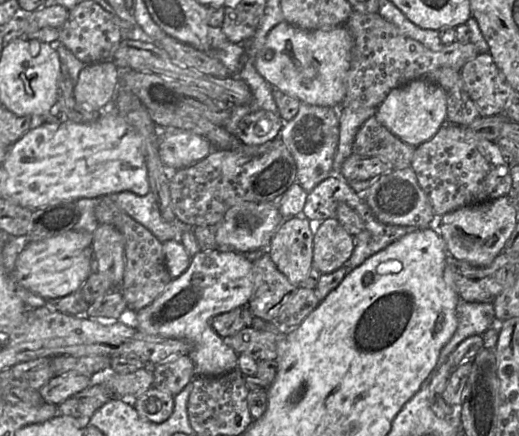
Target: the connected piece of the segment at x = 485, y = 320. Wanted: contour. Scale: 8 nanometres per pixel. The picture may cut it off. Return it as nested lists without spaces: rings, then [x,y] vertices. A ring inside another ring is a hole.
[[[460,299],[457,305],[458,325],[450,340],[444,345],[431,374],[436,374],[440,366],[447,361],[456,347],[467,337],[481,335],[487,329],[495,328],[498,332],[502,322],[495,317],[493,303],[468,302]]]

